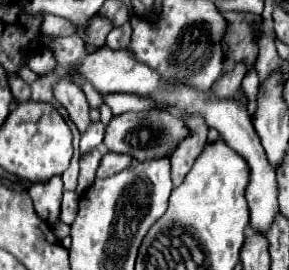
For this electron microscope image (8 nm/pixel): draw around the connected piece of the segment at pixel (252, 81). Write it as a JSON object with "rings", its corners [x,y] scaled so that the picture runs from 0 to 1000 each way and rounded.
{"rings":[[[869,244],[862,274],[848,274],[841,311],[834,311],[834,326],[841,326],[848,348],[855,348],[855,411],[865,426],[879,422],[889,404],[889,319],[896,319],[896,274],[889,274],[882,244]]]}

